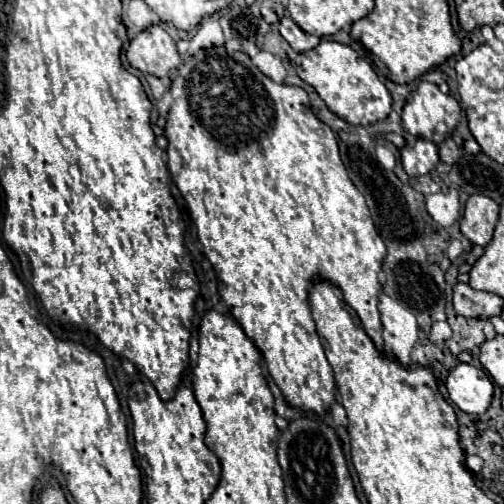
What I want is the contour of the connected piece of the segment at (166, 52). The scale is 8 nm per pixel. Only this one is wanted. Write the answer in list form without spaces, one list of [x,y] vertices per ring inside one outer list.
[[[157,25],[143,29],[135,39],[131,39],[125,55],[133,69],[155,77],[167,77],[173,69],[181,67],[175,41]]]

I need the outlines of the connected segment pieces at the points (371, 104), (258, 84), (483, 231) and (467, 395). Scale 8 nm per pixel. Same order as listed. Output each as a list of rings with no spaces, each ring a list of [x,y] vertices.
[[[321,41],[319,47],[299,53],[295,65],[297,75],[319,93],[329,111],[345,119],[347,123],[369,127],[377,121],[383,121],[389,115],[391,111],[389,89],[379,81],[373,67],[349,45],[337,41]]]
[[[213,47],[209,51],[201,51],[201,55],[193,55],[189,63],[185,63],[179,69],[179,77],[173,81],[171,85],[171,95],[173,95],[173,105],[171,111],[167,115],[167,125],[165,125],[165,137],[169,141],[167,145],[167,167],[169,173],[177,185],[177,189],[181,191],[189,213],[195,221],[197,227],[197,237],[203,245],[203,253],[207,255],[207,259],[211,261],[215,273],[217,273],[217,283],[219,283],[219,295],[223,299],[223,303],[227,305],[229,313],[239,321],[239,325],[243,327],[243,331],[255,341],[255,345],[259,347],[259,351],[265,357],[267,363],[267,371],[271,375],[271,379],[275,381],[275,385],[281,389],[287,405],[291,405],[293,409],[303,409],[303,411],[313,411],[319,415],[325,415],[331,409],[331,403],[335,401],[335,379],[333,379],[333,371],[325,359],[323,347],[319,343],[317,331],[315,331],[315,321],[311,317],[311,307],[309,307],[309,289],[313,285],[313,281],[317,279],[325,279],[331,281],[335,287],[339,287],[343,291],[343,297],[347,299],[347,303],[355,309],[365,333],[373,339],[377,351],[383,351],[383,325],[379,319],[379,295],[381,295],[381,283],[379,283],[379,273],[381,273],[381,263],[385,259],[385,243],[379,237],[371,213],[365,205],[363,195],[359,193],[359,189],[351,183],[347,169],[339,157],[339,147],[337,147],[337,139],[333,135],[333,131],[321,123],[309,107],[309,97],[301,87],[293,87],[293,85],[277,85],[275,81],[271,81],[269,77],[265,77],[253,63],[251,59],[237,51],[235,55],[225,55],[223,47]]]
[[[471,195],[465,201],[461,217],[461,233],[481,247],[491,241],[491,231],[499,219],[499,205],[485,195]]]
[[[459,363],[449,371],[445,381],[449,399],[465,413],[481,415],[487,411],[493,395],[493,383],[487,373],[475,365]]]

